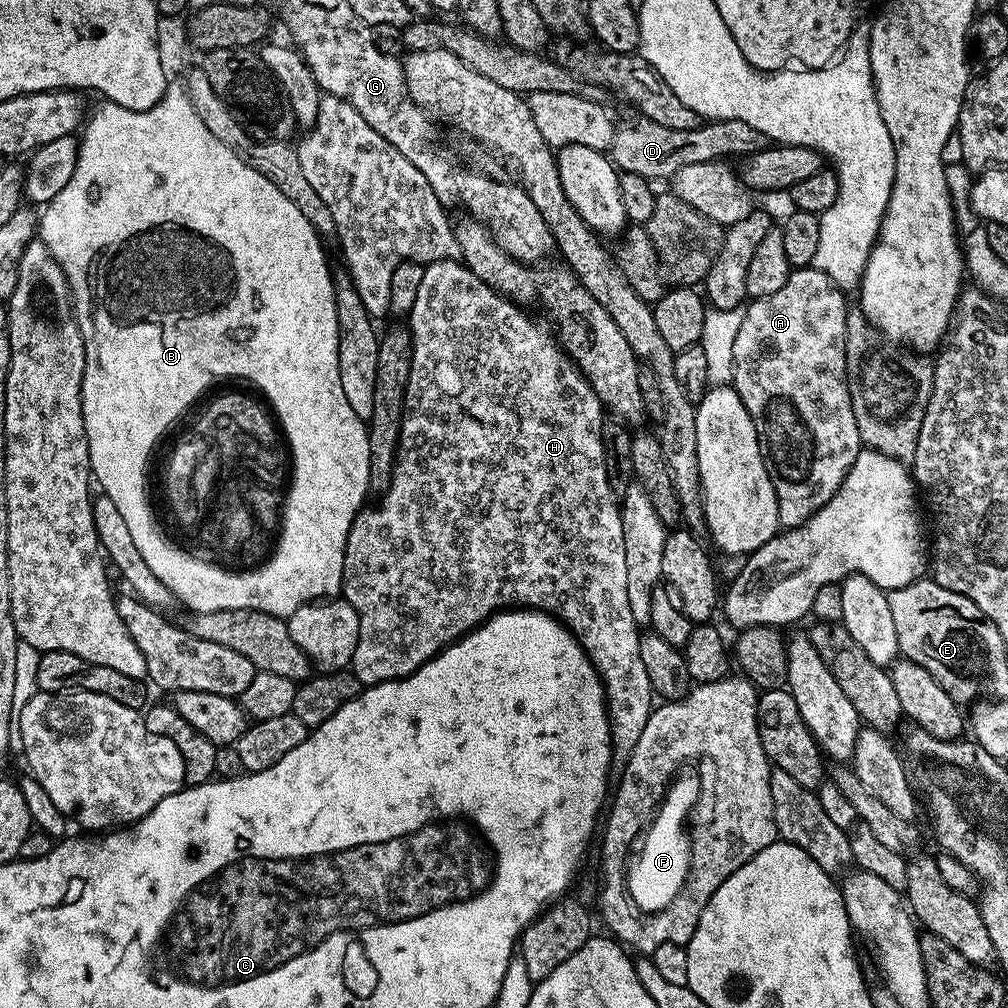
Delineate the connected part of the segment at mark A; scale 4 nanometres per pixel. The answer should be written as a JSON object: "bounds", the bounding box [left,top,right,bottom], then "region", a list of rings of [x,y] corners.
{"bounds":[730,266,862,530],"region":[[[815,266],[797,268],[789,271],[786,286],[782,286],[782,290],[777,290],[766,298],[752,300],[744,308],[742,326],[738,330],[738,338],[734,338],[734,370],[732,371],[730,384],[742,398],[742,402],[754,422],[756,432],[760,435],[760,446],[764,449],[768,473],[774,482],[774,490],[778,498],[780,526],[784,530],[798,528],[800,525],[805,524],[814,513],[822,510],[822,506],[826,506],[826,502],[830,502],[830,498],[834,498],[834,494],[842,486],[846,474],[854,466],[858,454],[862,451],[860,435],[858,434],[858,422],[854,418],[854,410],[852,409],[852,395],[848,389],[846,326],[848,325],[850,305],[844,300],[847,300],[845,293],[841,292],[840,287],[830,277],[822,274],[822,270],[818,270]]]}

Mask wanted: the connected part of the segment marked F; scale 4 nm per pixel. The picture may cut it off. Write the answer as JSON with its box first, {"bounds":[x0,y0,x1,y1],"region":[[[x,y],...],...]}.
{"bounds":[625,768,701,913],"region":[[[684,768],[677,773],[668,786],[655,818],[646,830],[647,834],[641,837],[635,854],[629,859],[625,871],[628,894],[641,913],[660,912],[674,900],[674,895],[678,894],[685,882],[689,872],[689,856],[692,853],[687,820],[701,792],[700,777],[692,768]]]}

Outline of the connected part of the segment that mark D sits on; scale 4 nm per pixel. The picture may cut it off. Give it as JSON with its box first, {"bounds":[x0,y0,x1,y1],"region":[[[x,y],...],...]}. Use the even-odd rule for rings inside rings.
{"bounds":[610,119,770,182],"region":[[[635,119],[617,127],[612,139],[610,159],[621,173],[638,174],[651,182],[671,181],[678,174],[678,170],[682,170],[682,166],[732,158],[728,156],[747,158],[753,152],[761,152],[770,144],[766,134],[754,130],[754,126],[749,126],[746,122],[737,120],[702,122],[694,130],[666,130],[666,126],[658,126],[658,122]]]}

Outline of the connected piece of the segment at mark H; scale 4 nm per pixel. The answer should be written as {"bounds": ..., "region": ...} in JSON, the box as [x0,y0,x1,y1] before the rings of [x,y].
{"bounds":[342,259,654,762],"region":[[[459,259],[436,260],[425,267],[418,298],[414,298],[414,306],[406,317],[407,327],[412,334],[412,365],[392,481],[387,492],[379,497],[380,505],[377,508],[365,506],[360,509],[346,538],[342,596],[350,602],[350,606],[354,606],[360,627],[350,670],[364,686],[401,680],[437,656],[449,644],[456,643],[461,636],[483,624],[489,616],[509,608],[534,608],[547,612],[576,635],[577,642],[584,647],[584,653],[592,660],[592,665],[604,681],[608,722],[612,725],[612,750],[615,759],[624,762],[632,755],[634,746],[638,746],[642,730],[646,730],[646,722],[654,707],[654,693],[650,674],[646,674],[646,666],[642,666],[642,632],[630,610],[630,598],[626,595],[626,542],[622,542],[618,496],[606,478],[606,458],[602,454],[600,437],[602,405],[588,381],[560,347],[555,335],[516,308],[519,307],[513,301],[486,286],[486,282],[482,282],[482,278],[474,275]]]}

